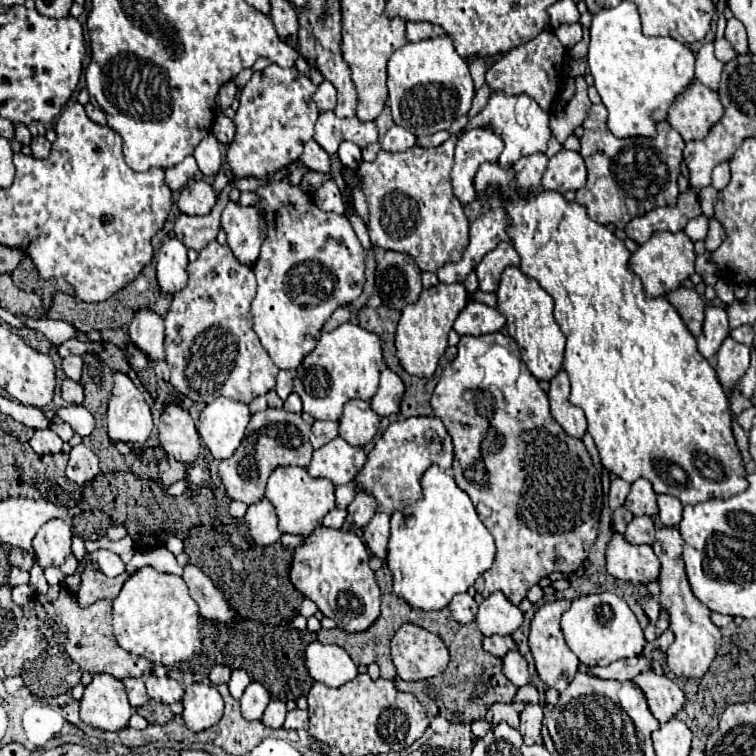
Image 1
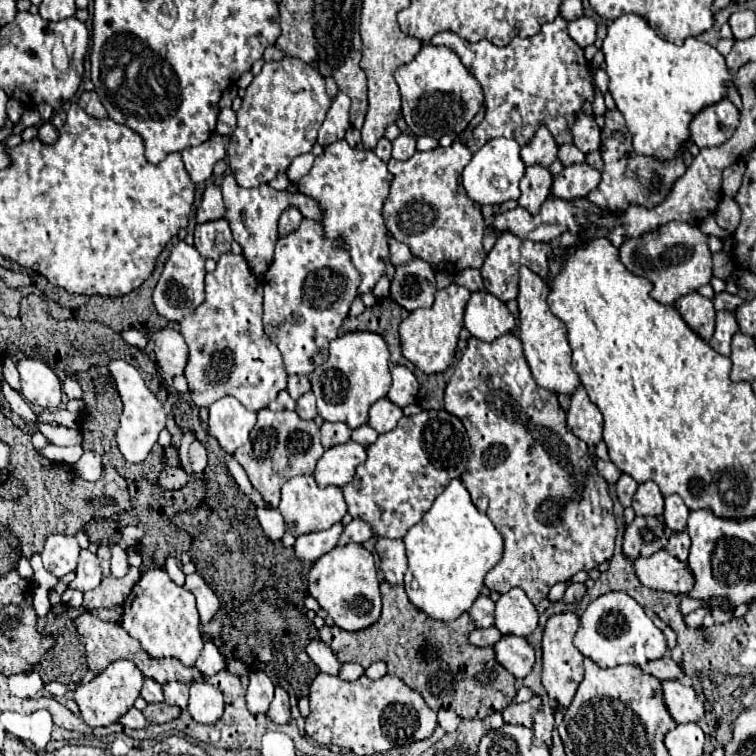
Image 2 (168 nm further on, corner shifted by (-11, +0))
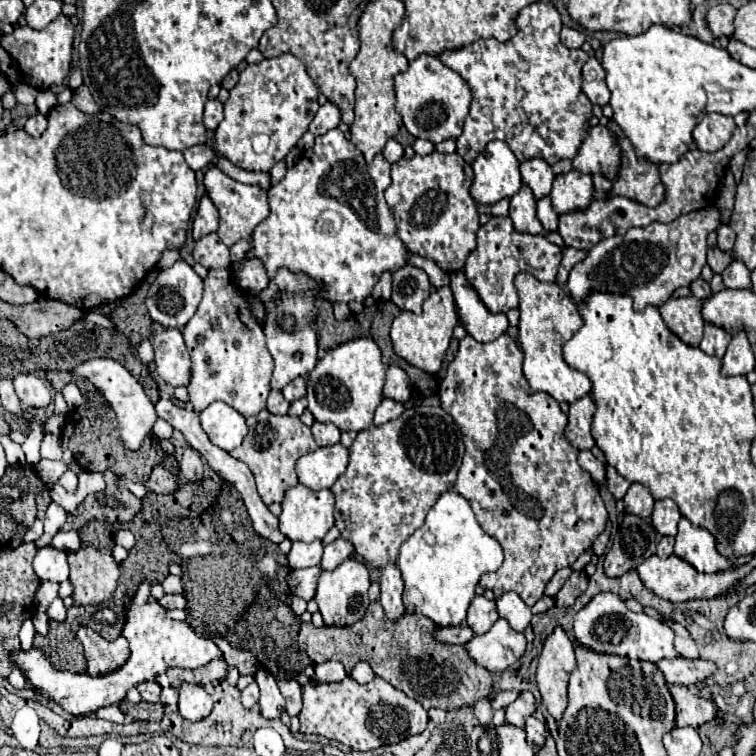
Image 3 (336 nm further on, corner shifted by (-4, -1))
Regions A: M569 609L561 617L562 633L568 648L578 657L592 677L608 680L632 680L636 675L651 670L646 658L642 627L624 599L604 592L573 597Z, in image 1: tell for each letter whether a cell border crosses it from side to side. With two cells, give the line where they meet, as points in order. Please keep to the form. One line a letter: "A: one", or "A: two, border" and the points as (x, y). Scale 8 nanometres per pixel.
A: two, border (644, 654), (620, 658), (603, 666), (584, 666)

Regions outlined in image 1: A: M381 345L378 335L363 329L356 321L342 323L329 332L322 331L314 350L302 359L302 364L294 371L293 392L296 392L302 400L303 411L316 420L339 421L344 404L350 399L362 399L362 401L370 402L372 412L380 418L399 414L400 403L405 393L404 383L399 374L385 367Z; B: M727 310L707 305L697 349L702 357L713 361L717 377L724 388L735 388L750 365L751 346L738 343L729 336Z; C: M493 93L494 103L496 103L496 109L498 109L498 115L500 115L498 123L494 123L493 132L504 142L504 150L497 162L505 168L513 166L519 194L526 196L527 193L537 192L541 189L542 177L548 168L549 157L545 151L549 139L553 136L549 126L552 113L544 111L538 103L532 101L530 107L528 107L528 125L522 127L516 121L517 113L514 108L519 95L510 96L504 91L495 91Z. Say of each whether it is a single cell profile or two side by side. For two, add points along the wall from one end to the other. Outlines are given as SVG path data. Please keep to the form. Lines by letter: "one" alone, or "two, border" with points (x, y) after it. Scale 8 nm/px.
A: two, border (384, 366), (379, 375), (378, 386), (368, 401)
B: two, border (729, 336), (719, 346), (713, 361)
C: two, border (544, 152), (538, 151), (525, 154), (513, 165)

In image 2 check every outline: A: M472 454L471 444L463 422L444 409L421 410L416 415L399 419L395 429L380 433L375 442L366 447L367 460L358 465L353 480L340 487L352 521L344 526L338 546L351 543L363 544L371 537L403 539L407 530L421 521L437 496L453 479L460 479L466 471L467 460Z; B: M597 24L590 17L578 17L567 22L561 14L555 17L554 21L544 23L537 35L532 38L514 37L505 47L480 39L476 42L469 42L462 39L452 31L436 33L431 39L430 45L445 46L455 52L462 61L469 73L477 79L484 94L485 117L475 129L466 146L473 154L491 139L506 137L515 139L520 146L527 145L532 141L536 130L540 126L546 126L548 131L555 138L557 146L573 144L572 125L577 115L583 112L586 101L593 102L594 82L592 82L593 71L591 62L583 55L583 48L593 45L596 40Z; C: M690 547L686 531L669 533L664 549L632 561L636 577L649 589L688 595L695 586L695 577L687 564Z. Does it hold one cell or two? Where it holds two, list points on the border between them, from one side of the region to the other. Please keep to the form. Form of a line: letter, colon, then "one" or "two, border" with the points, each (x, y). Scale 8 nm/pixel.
A: two, border (352, 519), (360, 518), (364, 520), (369, 525), (373, 535)
B: two, border (568, 22), (568, 35), (582, 48)
C: two, border (664, 548), (669, 554), (686, 562)

